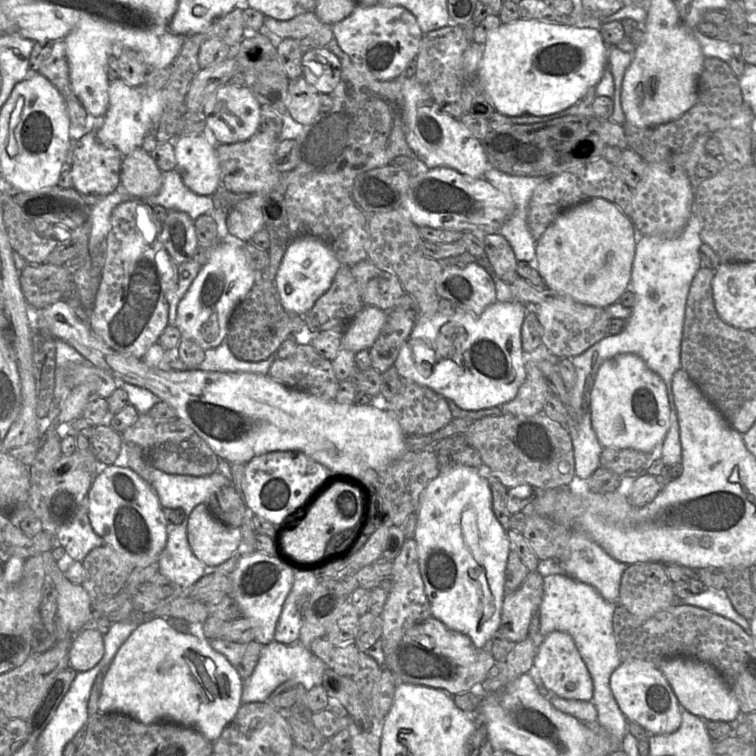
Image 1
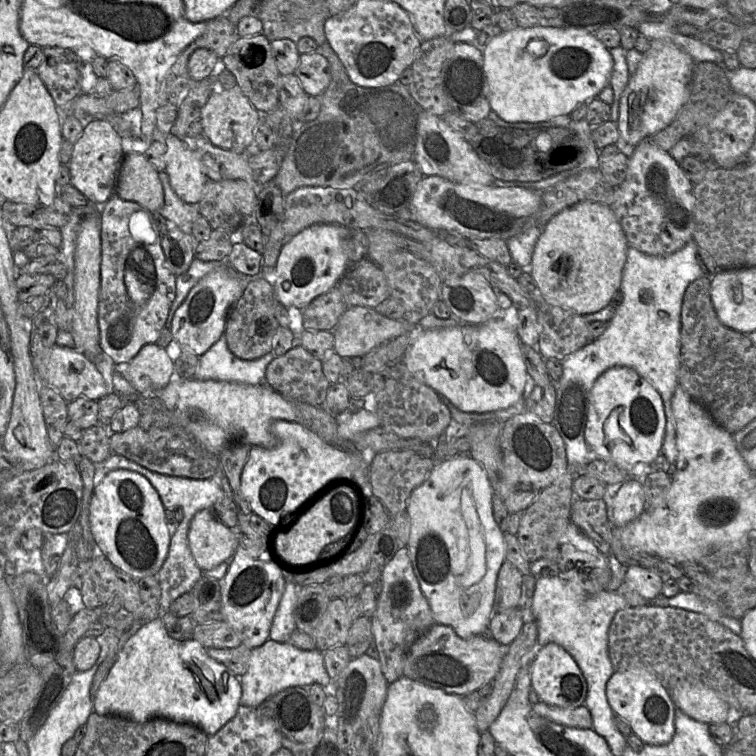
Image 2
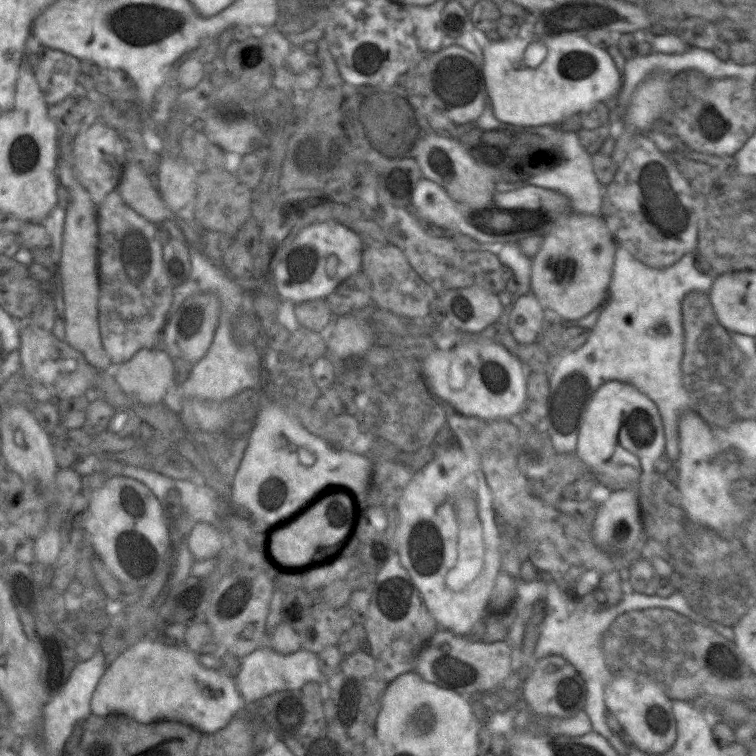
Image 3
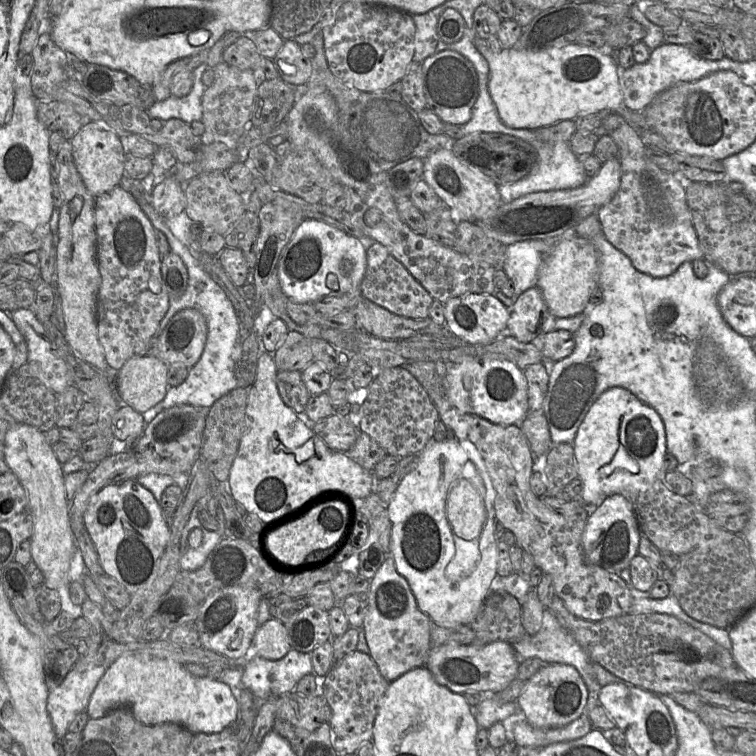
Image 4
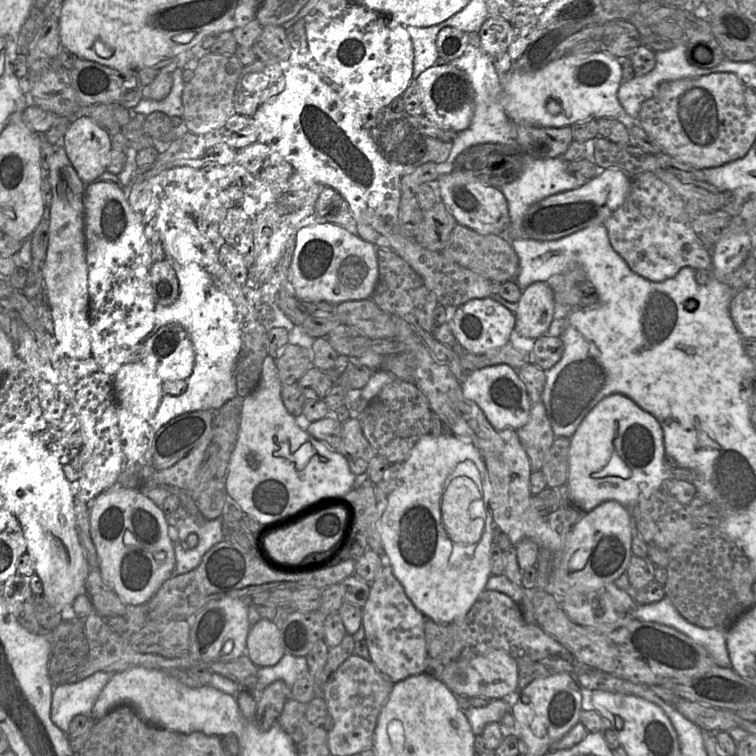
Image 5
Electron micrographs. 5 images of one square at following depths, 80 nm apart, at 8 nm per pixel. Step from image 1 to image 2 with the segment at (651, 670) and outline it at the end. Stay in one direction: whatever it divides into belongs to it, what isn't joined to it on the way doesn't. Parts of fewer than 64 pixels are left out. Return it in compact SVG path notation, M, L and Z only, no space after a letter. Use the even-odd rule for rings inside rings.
M644 669L615 671L607 682L606 697L615 715L624 719L645 744L662 745L673 738L676 706L668 688L651 672Z

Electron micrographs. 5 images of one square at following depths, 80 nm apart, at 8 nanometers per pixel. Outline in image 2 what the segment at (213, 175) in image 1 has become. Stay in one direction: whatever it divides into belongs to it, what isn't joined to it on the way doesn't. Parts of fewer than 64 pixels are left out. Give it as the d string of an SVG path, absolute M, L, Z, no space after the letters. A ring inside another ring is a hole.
M172 134L162 138L166 145L164 161L171 188L185 203L199 203L208 178L202 172L200 161L188 143Z

